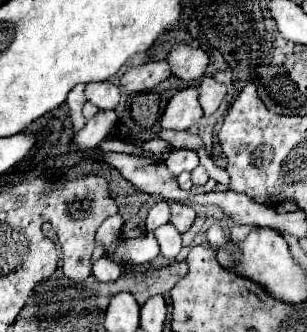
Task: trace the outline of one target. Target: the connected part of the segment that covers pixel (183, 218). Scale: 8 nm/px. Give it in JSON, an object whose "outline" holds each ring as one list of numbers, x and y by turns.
{"outline":[[166,200,168,202,168,206,170,206,170,222,180,230,180,232,186,232,190,226,192,226,192,222,194,222,194,218,196,218,196,212,194,212,194,208,192,206,186,206,186,204,178,204,178,202,174,202,174,200]]}

